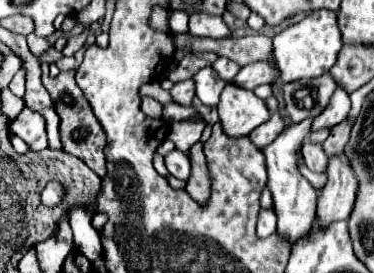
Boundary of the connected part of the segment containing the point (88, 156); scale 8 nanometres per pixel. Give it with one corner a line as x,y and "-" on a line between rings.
43,67
43,85
49,91
53,103
55,103
55,111
61,119
61,143
63,143
63,151
67,151
69,155
79,157
93,173
97,173
99,177
105,177
105,155
103,155
103,147
105,147
105,133
99,125
99,121
95,119
95,115
91,113
91,107
87,103
87,99
83,97
83,91
77,87
75,83
75,73
73,71
65,71
59,73
57,77
49,77
47,69

